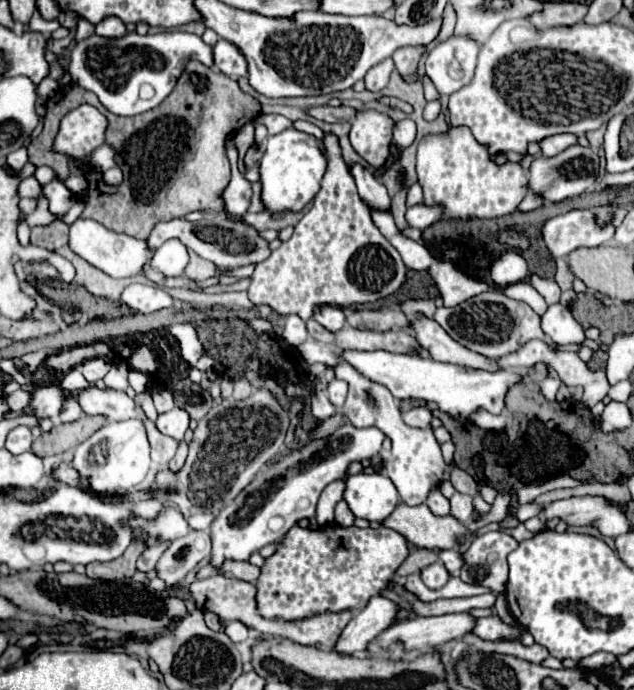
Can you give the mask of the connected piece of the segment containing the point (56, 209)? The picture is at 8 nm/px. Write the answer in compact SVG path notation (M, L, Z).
M51 181L49 185L45 185L43 197L49 201L49 211L55 217L63 217L71 209L71 205L75 203L73 193L61 181Z

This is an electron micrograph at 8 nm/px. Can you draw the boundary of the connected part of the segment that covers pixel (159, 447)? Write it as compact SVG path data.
M145 417L145 429L147 429L149 445L151 445L151 459L157 465L167 465L171 461L171 457L175 455L179 443L173 437L167 437L161 431L157 431L155 423L149 421L147 417Z

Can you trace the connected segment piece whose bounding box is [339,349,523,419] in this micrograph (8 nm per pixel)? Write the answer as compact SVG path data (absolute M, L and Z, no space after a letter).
M341 351L339 357L347 361L353 369L357 369L367 379L385 385L397 399L423 399L433 401L439 409L453 419L467 419L471 413L487 409L489 413L505 411L505 395L511 385L523 379L521 371L513 369L497 369L497 371L477 371L465 369L461 365L439 363L433 359L423 359L419 355L399 355L389 351Z

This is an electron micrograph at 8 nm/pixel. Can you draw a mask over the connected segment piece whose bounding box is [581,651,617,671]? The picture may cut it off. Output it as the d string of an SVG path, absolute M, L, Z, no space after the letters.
M601 651L601 653L595 653L595 655L585 657L585 659L581 661L581 667L583 667L583 669L591 669L591 671L595 671L597 667L611 665L611 663L615 663L615 661L617 661L617 657L615 657L615 655L609 655L609 653Z

